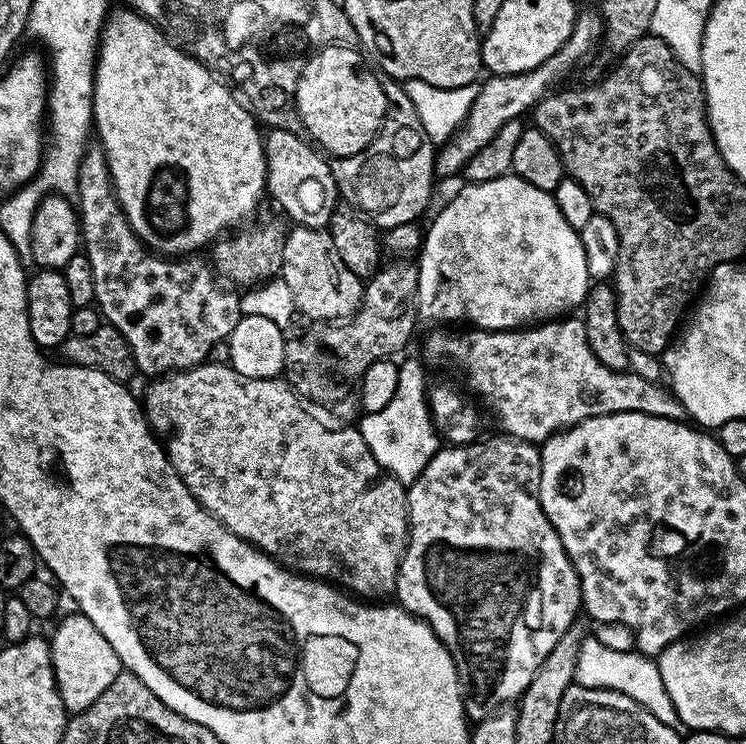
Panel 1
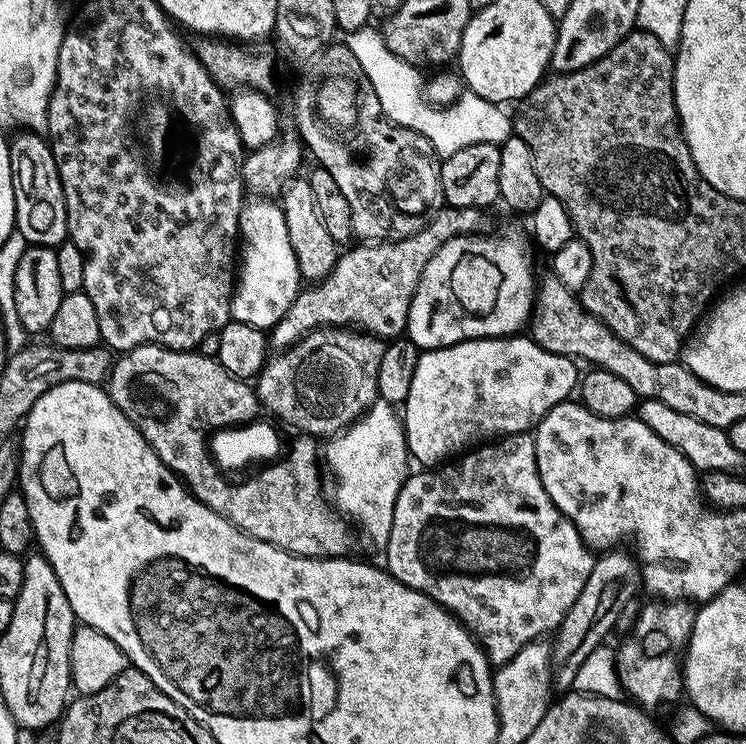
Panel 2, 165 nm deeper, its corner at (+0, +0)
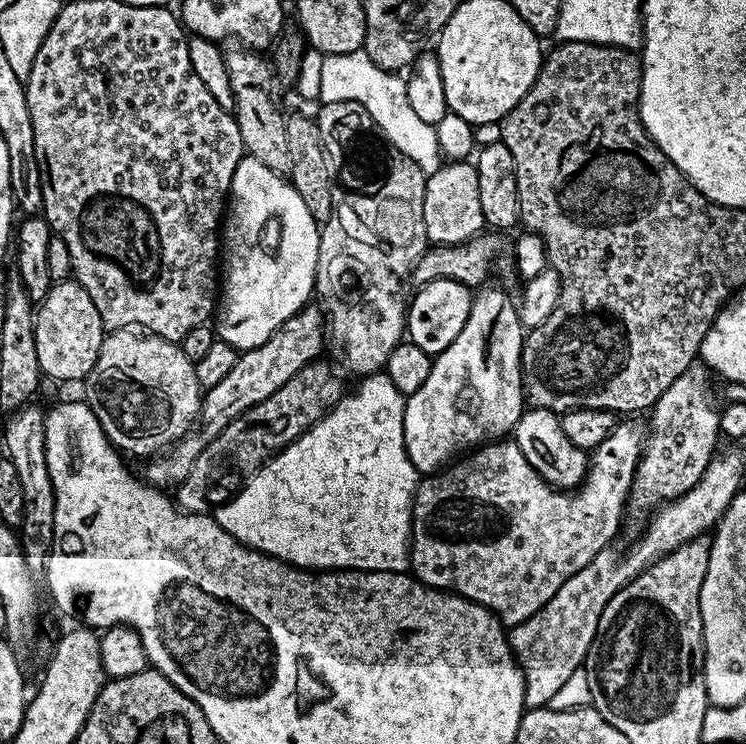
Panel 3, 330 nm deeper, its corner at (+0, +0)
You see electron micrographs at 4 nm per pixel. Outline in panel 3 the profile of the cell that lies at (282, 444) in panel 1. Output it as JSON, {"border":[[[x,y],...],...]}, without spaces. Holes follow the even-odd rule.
{"border":[[[112,330],[105,335],[98,362],[94,362],[94,370],[83,385],[82,396],[90,410],[94,410],[102,430],[108,436],[108,443],[121,453],[133,452],[136,456],[148,458],[175,444],[197,423],[202,389],[196,377],[195,363],[183,353],[179,343],[164,340],[155,334],[144,334],[140,340],[139,334],[136,330]]]}

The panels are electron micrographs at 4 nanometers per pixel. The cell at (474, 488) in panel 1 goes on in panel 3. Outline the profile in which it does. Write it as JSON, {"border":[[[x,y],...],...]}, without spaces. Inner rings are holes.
{"border":[[[617,423],[610,438],[591,453],[588,475],[573,492],[546,483],[534,466],[526,462],[526,454],[522,454],[512,438],[477,447],[463,458],[425,475],[412,500],[411,571],[423,584],[455,592],[488,608],[505,626],[526,622],[526,618],[558,594],[562,582],[578,574],[578,570],[613,543],[620,519],[626,516],[628,491],[634,482],[645,439],[646,432],[641,425],[639,428],[636,424]]]}

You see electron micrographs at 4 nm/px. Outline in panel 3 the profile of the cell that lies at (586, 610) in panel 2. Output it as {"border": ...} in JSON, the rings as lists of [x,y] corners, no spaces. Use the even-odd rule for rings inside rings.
{"border":[[[692,363],[691,366],[689,366],[685,372],[681,374],[681,376],[674,378],[674,382],[666,389],[664,393],[660,395],[658,402],[652,405],[650,409],[650,415],[652,415],[652,417],[649,418],[648,424],[646,423],[647,436],[644,441],[644,447],[640,453],[640,461],[636,467],[634,482],[628,491],[626,512],[629,517],[633,516],[634,519],[642,519],[641,521],[643,521],[645,517],[647,517],[649,514],[655,513],[661,506],[678,499],[682,494],[686,494],[691,488],[693,488],[695,484],[698,483],[698,481],[700,481],[702,474],[706,470],[706,466],[710,466],[713,456],[717,455],[718,447],[716,448],[716,443],[721,443],[722,440],[720,435],[720,408],[718,407],[718,404],[715,404],[715,402],[712,401],[712,388],[710,385],[708,385],[708,376],[710,377],[709,369],[705,367],[703,363]]]}

